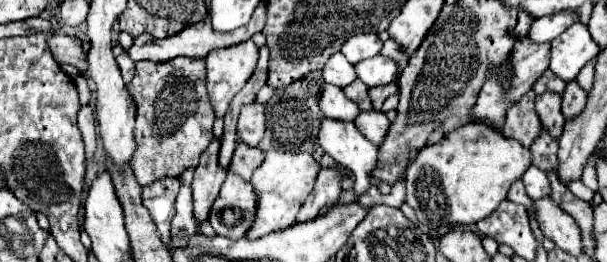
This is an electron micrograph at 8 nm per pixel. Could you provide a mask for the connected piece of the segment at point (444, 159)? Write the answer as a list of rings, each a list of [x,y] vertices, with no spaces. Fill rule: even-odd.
[[[466,124],[464,128],[456,128],[442,136],[442,140],[424,146],[414,162],[408,166],[406,202],[416,210],[416,216],[428,228],[452,228],[456,224],[476,224],[478,220],[490,216],[498,204],[506,198],[510,186],[522,178],[522,174],[530,168],[532,154],[520,142],[502,136],[500,130],[490,128],[486,124]]]

